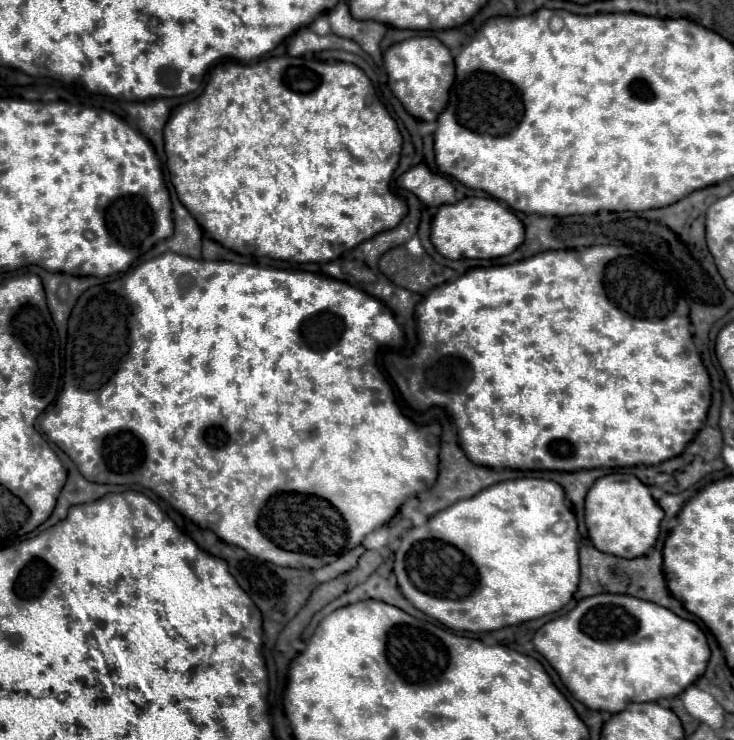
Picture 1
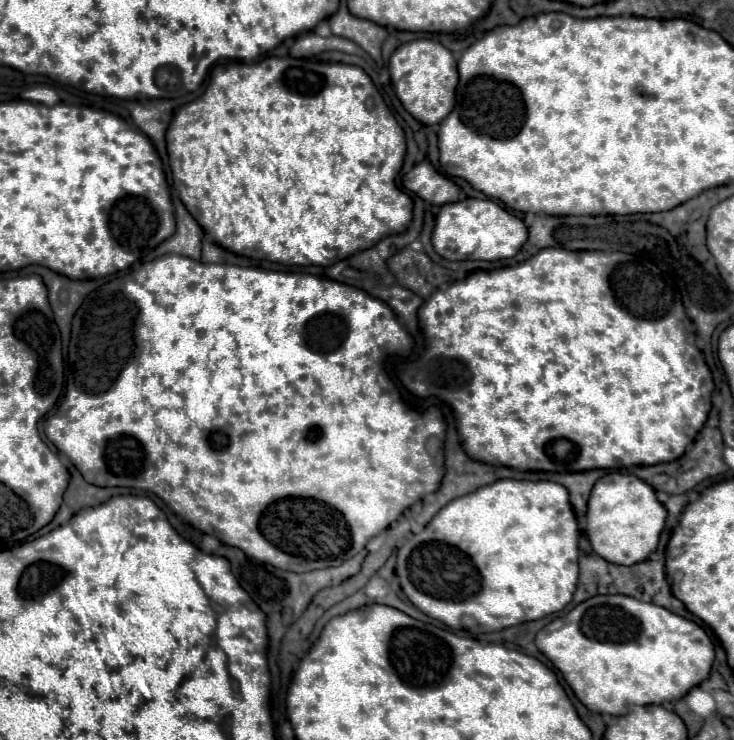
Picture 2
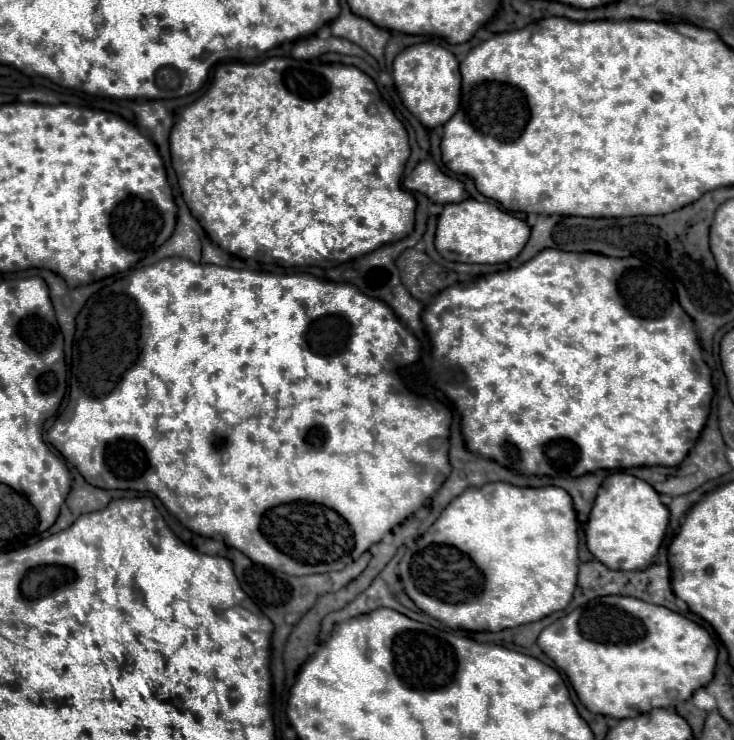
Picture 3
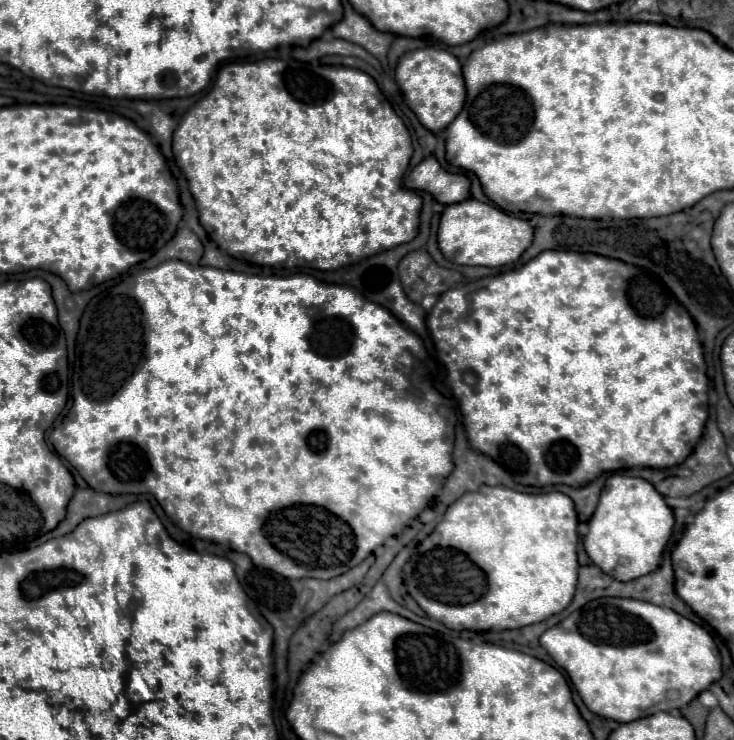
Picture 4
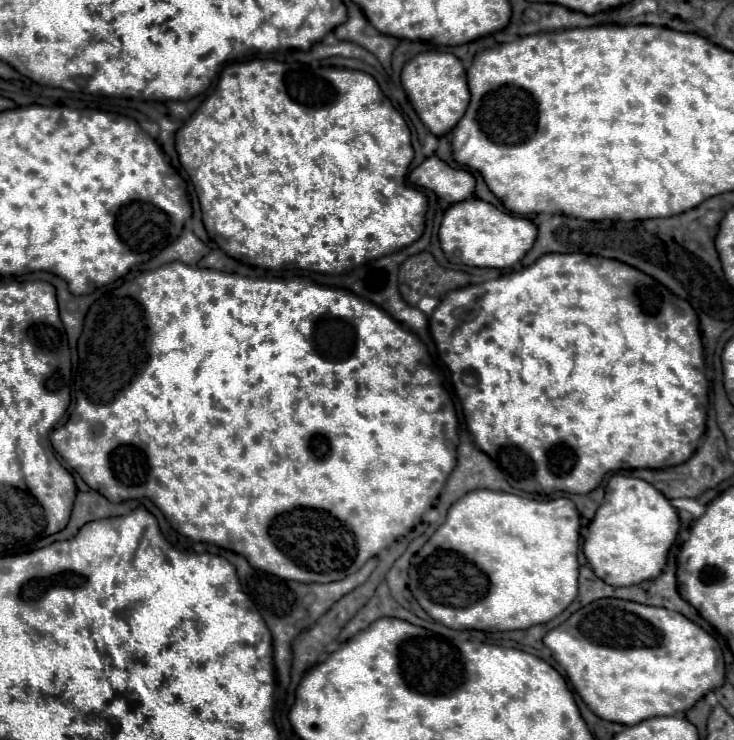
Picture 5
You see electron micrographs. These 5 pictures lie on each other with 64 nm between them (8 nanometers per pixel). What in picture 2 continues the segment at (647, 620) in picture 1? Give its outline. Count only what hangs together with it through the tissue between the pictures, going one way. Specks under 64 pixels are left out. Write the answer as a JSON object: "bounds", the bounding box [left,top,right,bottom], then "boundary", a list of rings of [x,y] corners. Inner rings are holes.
{"bounds":[534,596,714,716],"boundary":[[[594,596],[570,612],[546,624],[534,638],[538,650],[562,672],[576,698],[592,712],[622,716],[630,706],[676,702],[686,692],[708,678],[714,648],[708,634],[692,620],[676,616],[662,606],[636,600],[632,596]]]}

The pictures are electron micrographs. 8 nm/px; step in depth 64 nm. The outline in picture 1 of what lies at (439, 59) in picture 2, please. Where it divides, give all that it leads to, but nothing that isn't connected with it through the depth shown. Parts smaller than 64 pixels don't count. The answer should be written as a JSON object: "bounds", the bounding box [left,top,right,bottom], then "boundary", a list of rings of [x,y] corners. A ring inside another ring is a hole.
{"bounds":[384,36,454,120],"boundary":[[[414,36],[392,44],[384,52],[388,86],[402,106],[418,120],[436,120],[448,102],[448,90],[454,82],[454,58],[450,50],[434,36]]]}

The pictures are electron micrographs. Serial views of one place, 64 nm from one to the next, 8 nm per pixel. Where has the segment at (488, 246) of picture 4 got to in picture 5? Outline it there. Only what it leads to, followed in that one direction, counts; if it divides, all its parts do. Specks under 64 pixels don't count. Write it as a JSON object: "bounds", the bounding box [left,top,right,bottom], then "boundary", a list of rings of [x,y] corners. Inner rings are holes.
{"bounds":[440,198,536,268],"boundary":[[[468,198],[460,204],[452,204],[440,224],[440,246],[452,264],[480,266],[480,268],[508,268],[524,258],[536,240],[536,226],[520,216],[498,210],[496,206]]]}

